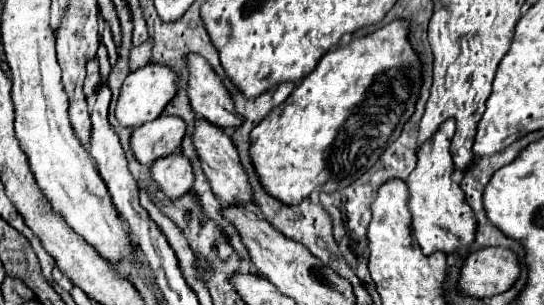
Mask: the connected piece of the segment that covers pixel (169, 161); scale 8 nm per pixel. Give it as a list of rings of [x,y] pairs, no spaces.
[[[181,151],[157,159],[151,165],[151,171],[153,171],[153,179],[161,185],[163,193],[169,199],[179,199],[181,195],[185,195],[195,181],[191,161]]]

